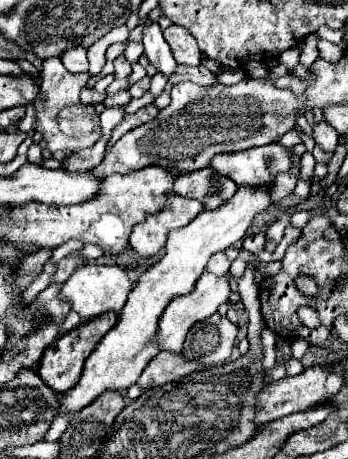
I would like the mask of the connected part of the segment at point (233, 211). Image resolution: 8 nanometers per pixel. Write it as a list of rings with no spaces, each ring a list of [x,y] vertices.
[[[239,187],[231,201],[221,205],[215,211],[201,211],[189,225],[175,229],[169,233],[165,255],[153,267],[149,267],[129,293],[129,299],[119,313],[117,325],[103,337],[103,341],[95,347],[95,351],[87,357],[79,383],[69,389],[59,411],[81,411],[95,397],[99,397],[107,389],[127,391],[133,383],[137,383],[145,365],[159,353],[157,345],[153,345],[153,337],[157,337],[157,321],[161,313],[167,309],[169,301],[177,295],[191,293],[197,279],[205,271],[209,257],[217,251],[225,251],[245,237],[253,217],[271,205],[271,187]]]

